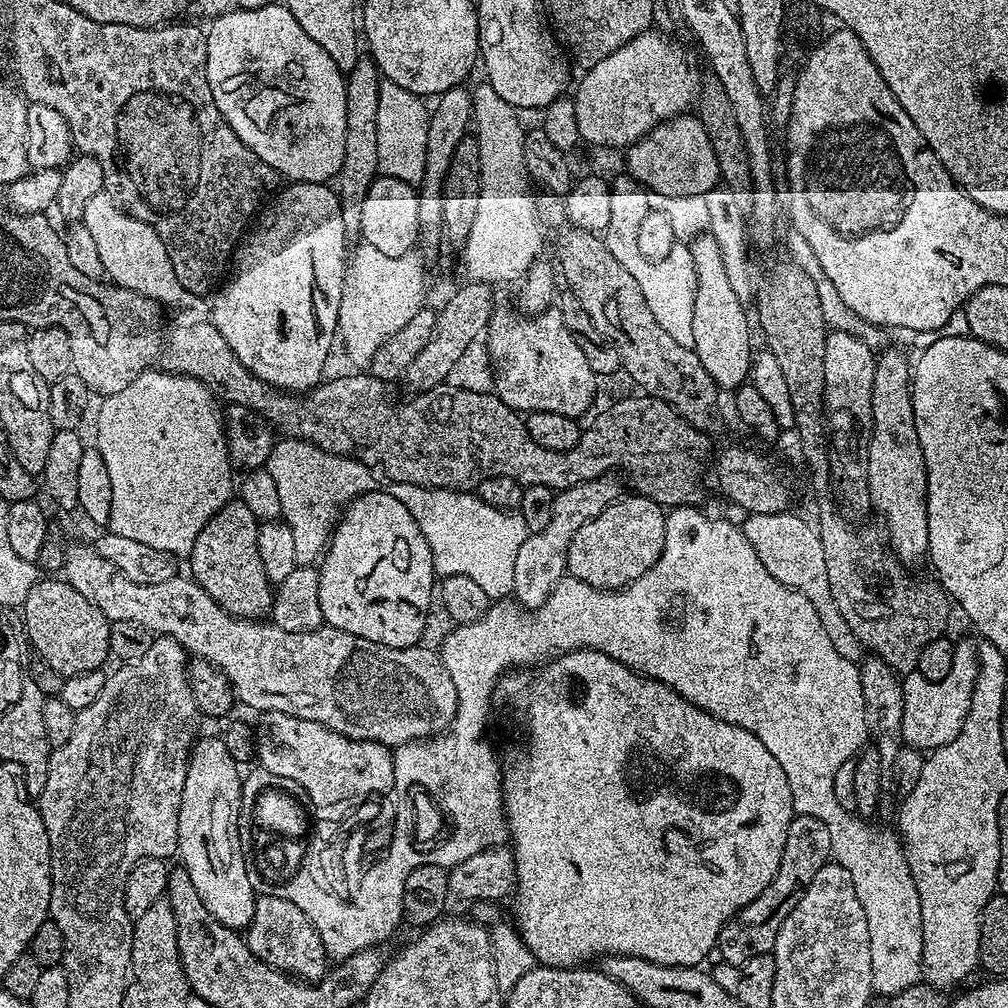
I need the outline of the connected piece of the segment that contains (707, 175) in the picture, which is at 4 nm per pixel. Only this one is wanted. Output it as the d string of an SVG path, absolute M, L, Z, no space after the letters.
M681 114L665 120L648 135L637 140L627 149L631 179L645 184L655 195L708 196L711 188L721 183L722 173L712 149L712 140L706 134L704 124L696 114Z

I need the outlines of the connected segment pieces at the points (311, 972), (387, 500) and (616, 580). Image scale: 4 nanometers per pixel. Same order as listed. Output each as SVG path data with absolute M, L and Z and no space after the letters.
M267 894L257 899L252 919L246 925L246 941L254 955L265 960L271 968L305 982L321 980L330 967L330 957L318 930L303 910L284 897Z
M369 490L356 497L344 509L318 568L318 602L327 627L349 632L351 636L385 648L412 650L417 647L416 643L428 624L428 607L432 598L434 602L434 569L433 557L426 546L427 539L417 533L415 522L410 518L407 503L399 495L385 496L378 490Z
M639 494L631 495L628 497L625 495L605 506L599 514L592 520L586 521L574 534L568 549L569 565L574 566L570 575L574 578L585 580L588 584L601 590L615 590L624 588L627 584L633 584L635 580L642 578L642 574L646 574L646 570L650 570L650 566L654 566L654 562L658 562L666 542L665 509L649 497Z

